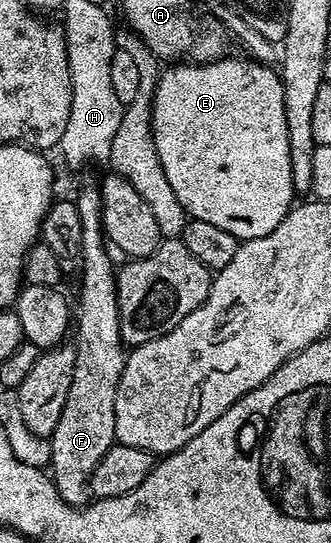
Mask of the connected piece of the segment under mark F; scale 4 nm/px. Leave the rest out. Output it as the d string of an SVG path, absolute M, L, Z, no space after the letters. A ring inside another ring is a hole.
M101 186L80 188L76 202L82 226L82 289L78 303L76 299L76 326L72 331L76 361L64 413L60 413L60 421L56 421L56 429L48 437L51 447L48 471L64 502L80 507L91 502L90 475L116 442L116 389L124 373L128 348L120 333L116 263L114 267L106 252L108 240L102 229Z

